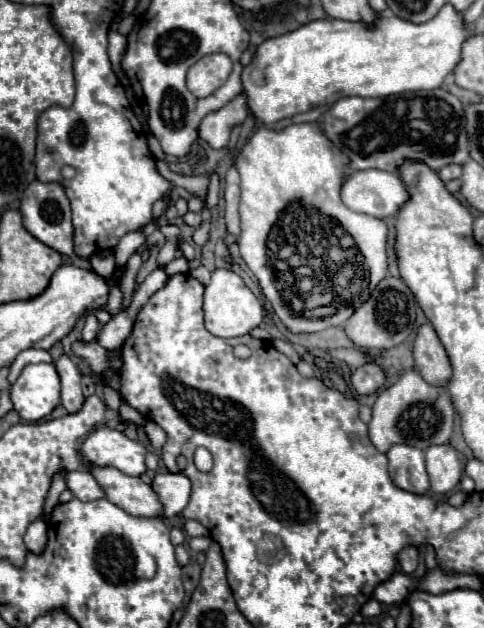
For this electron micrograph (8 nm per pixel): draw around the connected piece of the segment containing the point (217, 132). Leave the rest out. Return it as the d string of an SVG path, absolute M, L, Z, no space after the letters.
M240 94L232 102L228 102L224 108L210 112L202 122L200 122L200 138L208 142L214 150L222 150L229 144L230 135L233 128L242 124L248 115L246 98Z

